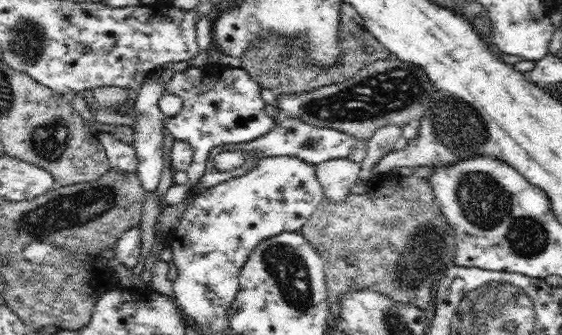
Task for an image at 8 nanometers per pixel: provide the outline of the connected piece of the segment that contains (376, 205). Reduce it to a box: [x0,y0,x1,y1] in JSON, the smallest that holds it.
[300,177,455,319]

